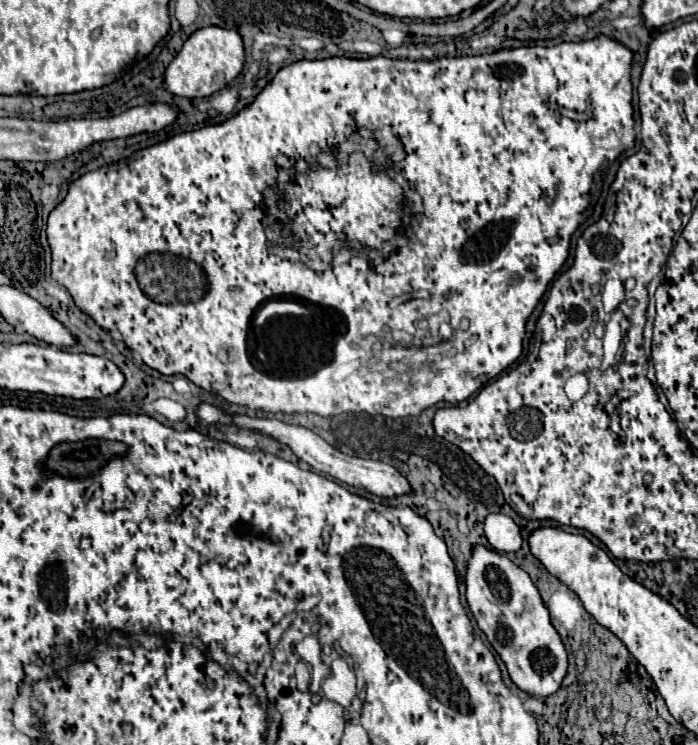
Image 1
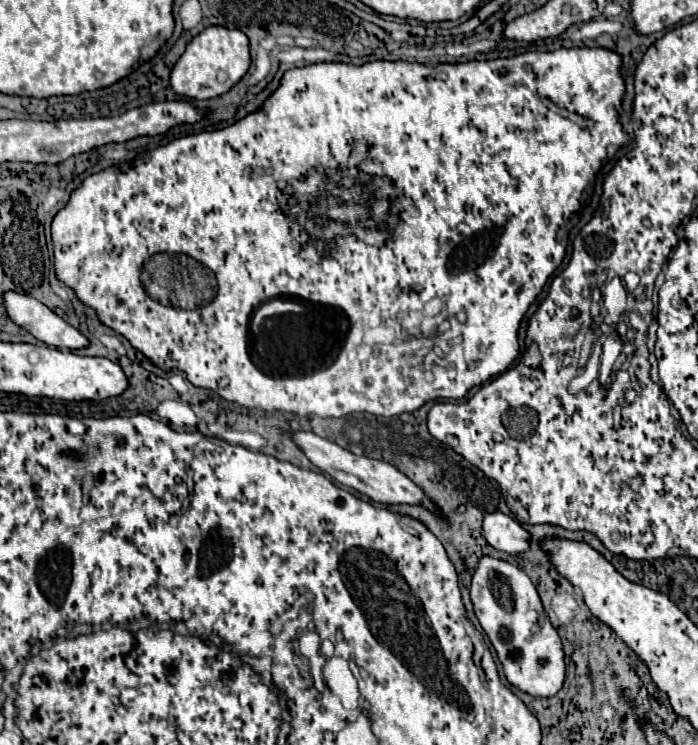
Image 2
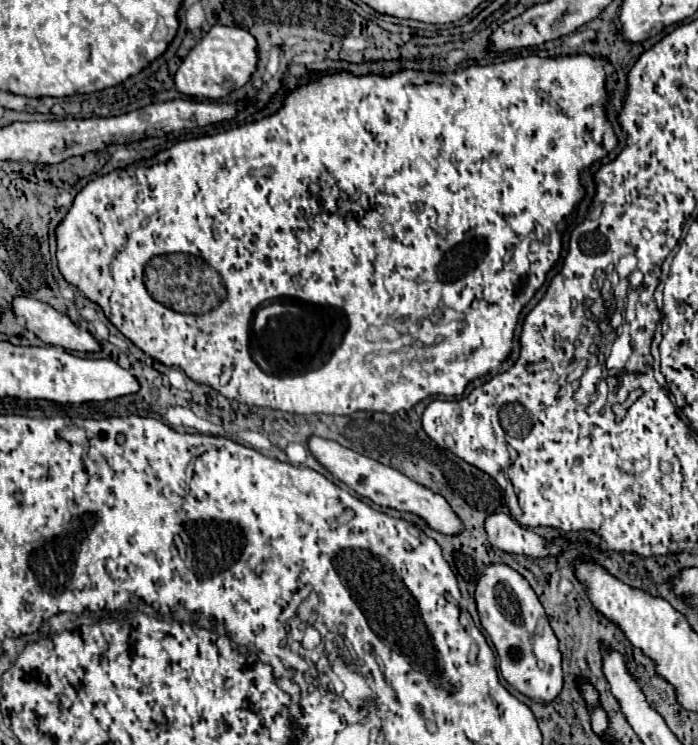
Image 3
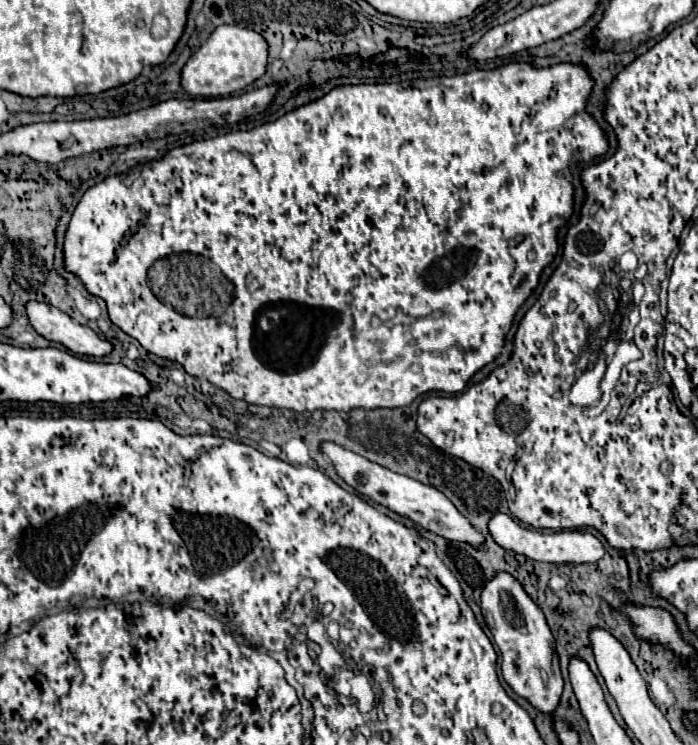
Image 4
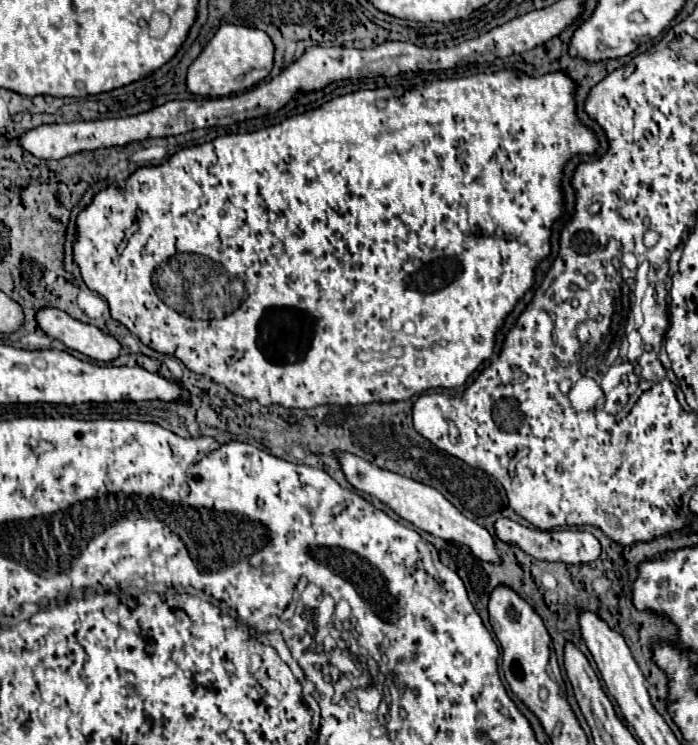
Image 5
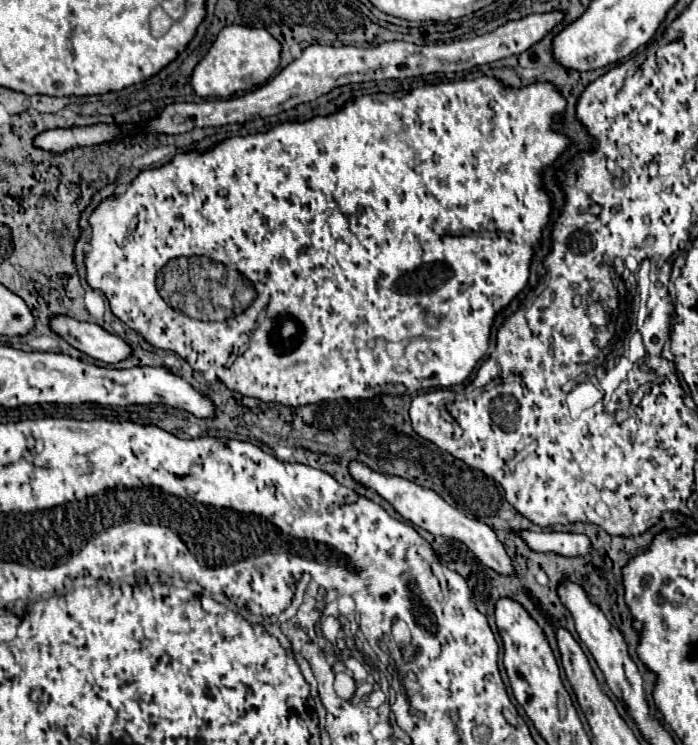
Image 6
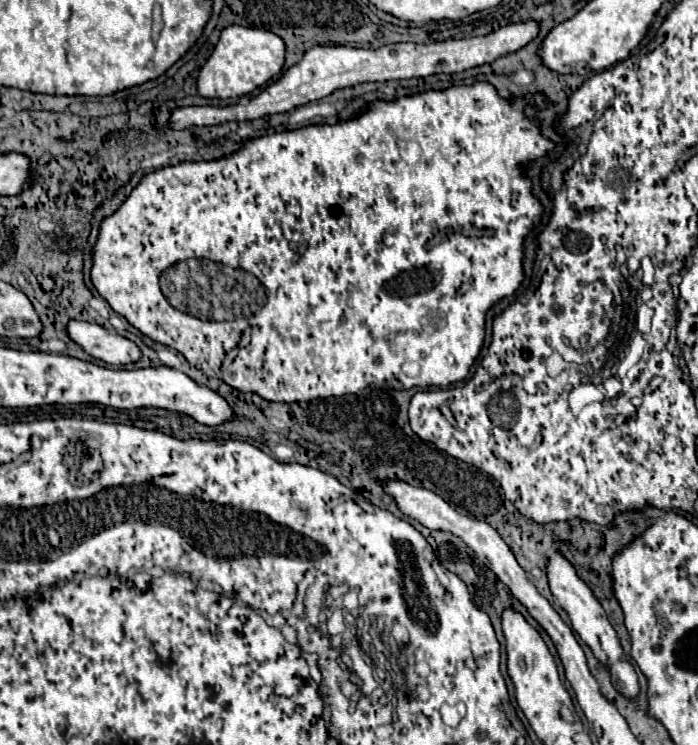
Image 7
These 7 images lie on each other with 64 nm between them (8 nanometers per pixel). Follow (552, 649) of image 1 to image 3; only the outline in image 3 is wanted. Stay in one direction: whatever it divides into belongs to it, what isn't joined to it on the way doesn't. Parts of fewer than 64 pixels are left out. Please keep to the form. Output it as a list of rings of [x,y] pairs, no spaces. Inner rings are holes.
[[[488,564],[474,592],[482,628],[488,632],[506,682],[532,700],[554,700],[562,690],[562,654],[546,612],[528,580],[506,564]]]

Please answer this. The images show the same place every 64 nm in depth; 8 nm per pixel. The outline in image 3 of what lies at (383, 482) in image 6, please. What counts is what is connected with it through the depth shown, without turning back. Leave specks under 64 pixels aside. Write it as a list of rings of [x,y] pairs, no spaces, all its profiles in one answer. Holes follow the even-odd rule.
[[[310,436],[306,446],[308,446],[310,454],[316,458],[318,464],[322,464],[340,482],[350,486],[356,494],[360,494],[364,498],[370,498],[374,504],[394,508],[394,510],[408,510],[412,514],[418,514],[420,518],[424,518],[430,524],[430,528],[434,528],[442,534],[458,534],[462,530],[460,518],[452,512],[452,508],[448,506],[448,502],[440,494],[424,488],[422,484],[416,484],[414,480],[410,480],[402,472],[396,472],[394,468],[384,466],[378,460],[356,454],[356,452],[340,446],[338,442],[324,440],[324,438],[318,438],[318,436]]]

